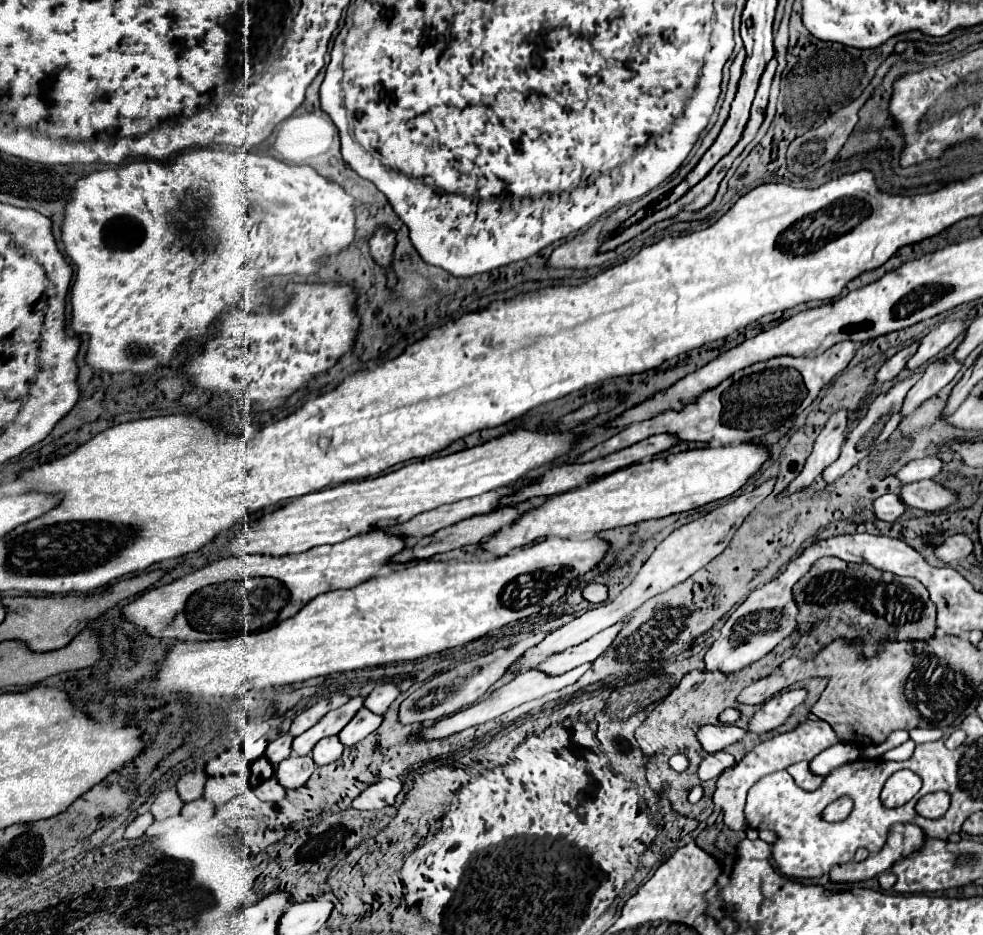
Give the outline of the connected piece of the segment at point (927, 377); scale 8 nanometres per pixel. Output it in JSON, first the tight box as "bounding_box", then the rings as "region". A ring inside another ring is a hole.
{"bounding_box":[903,357,963,415],"region":[[[947,357],[943,361],[937,359],[937,361],[929,363],[927,369],[925,369],[925,375],[921,377],[921,381],[907,393],[907,399],[903,403],[903,415],[909,415],[923,401],[937,395],[947,383],[953,381],[953,377],[959,373],[961,367],[963,367],[963,363],[955,357]]]}

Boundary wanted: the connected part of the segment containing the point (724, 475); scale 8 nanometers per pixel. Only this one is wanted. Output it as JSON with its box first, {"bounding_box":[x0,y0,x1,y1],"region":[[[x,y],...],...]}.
{"bounding_box":[481,441,767,557],"region":[[[751,441],[725,447],[689,449],[677,455],[657,455],[649,463],[635,463],[611,475],[599,477],[585,487],[535,501],[533,507],[523,513],[515,523],[487,537],[481,543],[481,549],[491,557],[505,557],[513,549],[521,549],[537,539],[575,539],[585,535],[597,535],[615,527],[635,525],[649,519],[661,519],[675,513],[691,511],[707,503],[731,497],[747,483],[751,475],[759,471],[767,457],[767,447],[753,445]]]}

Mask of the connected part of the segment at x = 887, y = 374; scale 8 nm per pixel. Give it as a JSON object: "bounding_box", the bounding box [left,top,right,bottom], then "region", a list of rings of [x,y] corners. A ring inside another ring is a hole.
{"bounding_box":[875,341,919,385],"region":[[[915,341],[915,343],[911,343],[911,345],[907,345],[907,347],[903,347],[899,353],[895,353],[889,361],[885,361],[885,365],[879,369],[879,373],[877,373],[877,381],[875,381],[875,385],[881,385],[883,381],[891,381],[891,379],[895,379],[903,369],[905,369],[905,365],[907,365],[907,361],[915,355],[915,351],[919,349],[919,341]]]}

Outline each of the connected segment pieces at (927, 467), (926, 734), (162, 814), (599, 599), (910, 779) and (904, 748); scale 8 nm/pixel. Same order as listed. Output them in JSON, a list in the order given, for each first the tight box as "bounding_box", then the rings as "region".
[{"bounding_box":[897,457,943,483],"region":[[[927,457],[927,459],[919,459],[919,461],[911,461],[907,463],[901,471],[897,471],[897,479],[901,483],[913,483],[913,481],[921,481],[921,479],[933,479],[943,467],[943,461],[937,457]]]},{"bounding_box":[909,729,943,743],"region":[[[911,729],[909,735],[915,743],[929,743],[929,741],[941,739],[943,731],[941,729]]]},{"bounding_box":[151,789,185,819],"region":[[[165,789],[155,797],[155,801],[151,805],[151,813],[153,813],[155,819],[165,819],[165,817],[171,817],[171,815],[179,815],[183,805],[185,803],[175,789]]]},{"bounding_box":[583,583,607,603],"region":[[[589,583],[583,589],[583,599],[589,603],[603,603],[607,599],[607,587],[599,583]]]},{"bounding_box":[881,771,921,807],"region":[[[897,771],[889,777],[881,791],[881,801],[885,807],[901,807],[921,789],[921,779],[913,771]]]},{"bounding_box":[881,739,915,761],"region":[[[909,739],[907,743],[903,743],[903,745],[887,751],[885,755],[881,755],[881,759],[883,761],[905,761],[905,759],[909,759],[913,755],[913,751],[915,751],[915,743]]]}]

